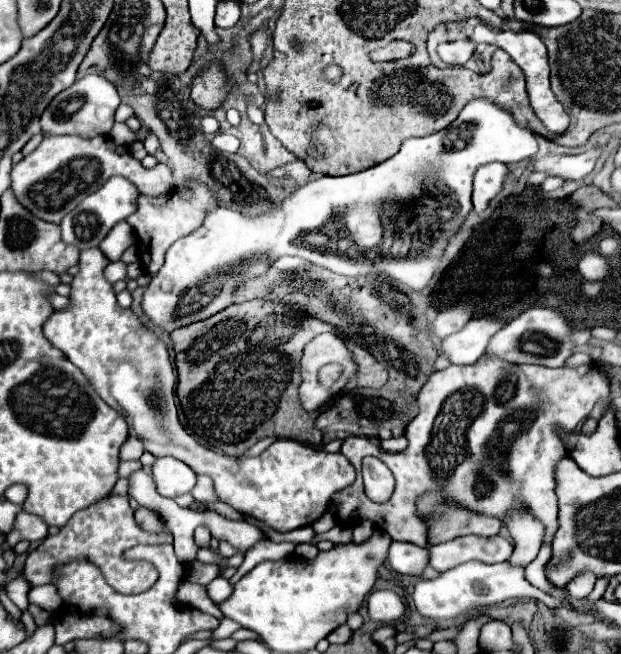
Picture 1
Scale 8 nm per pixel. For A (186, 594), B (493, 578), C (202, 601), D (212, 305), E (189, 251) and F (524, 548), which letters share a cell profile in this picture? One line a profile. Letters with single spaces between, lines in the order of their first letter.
A C
B
D E
F

